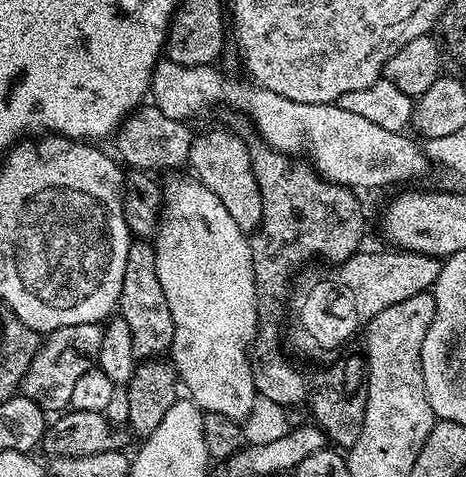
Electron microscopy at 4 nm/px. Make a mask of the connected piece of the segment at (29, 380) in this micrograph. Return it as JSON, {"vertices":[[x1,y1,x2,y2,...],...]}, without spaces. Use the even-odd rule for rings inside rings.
{"vertices":[[99,322,63,326,51,331,43,339,40,351,34,356,26,376,21,380,19,393,34,400,34,404,38,404,46,412,67,411,70,407,70,395,74,393,74,383,86,371,93,369,100,357,103,335,104,326]]}

